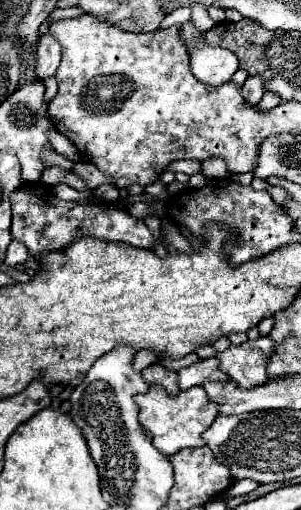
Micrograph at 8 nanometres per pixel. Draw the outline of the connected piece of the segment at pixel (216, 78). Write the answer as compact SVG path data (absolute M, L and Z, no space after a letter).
M193 22L183 24L181 36L189 46L191 70L199 82L209 86L221 86L239 70L237 56L225 48L207 46Z

